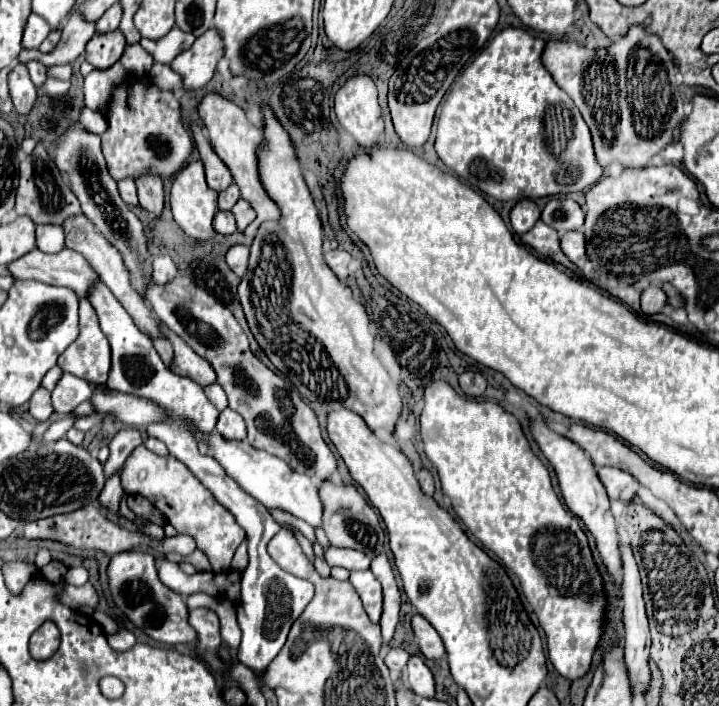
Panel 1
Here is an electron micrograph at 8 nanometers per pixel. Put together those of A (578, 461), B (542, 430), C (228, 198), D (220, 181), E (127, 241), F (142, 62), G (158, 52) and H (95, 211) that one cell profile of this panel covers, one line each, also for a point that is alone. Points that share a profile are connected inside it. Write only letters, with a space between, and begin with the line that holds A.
A B
C
D
E H
F
G

